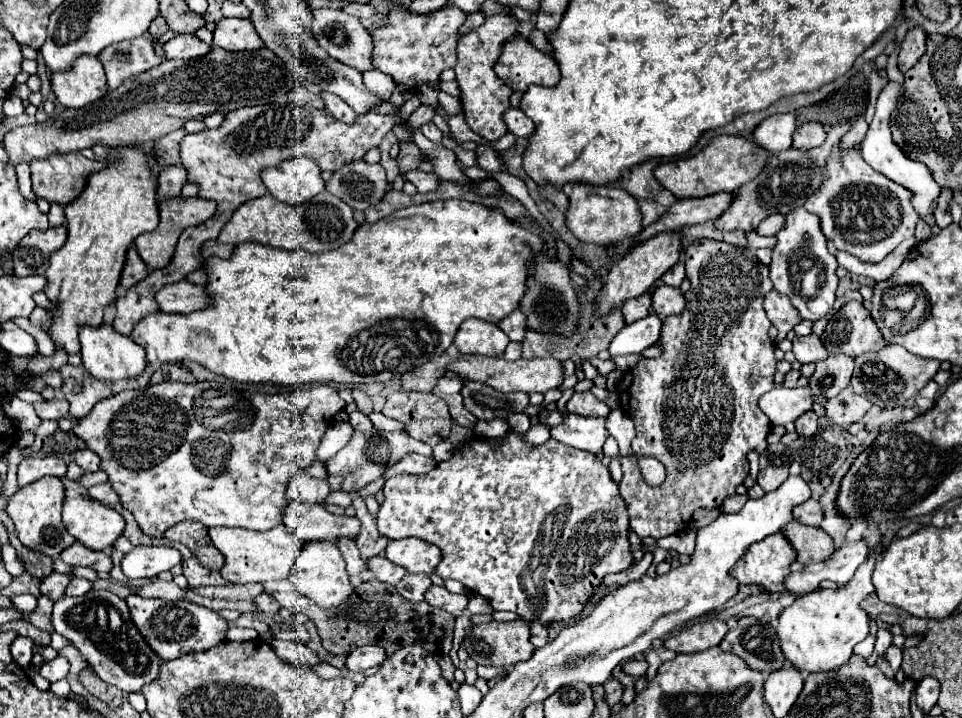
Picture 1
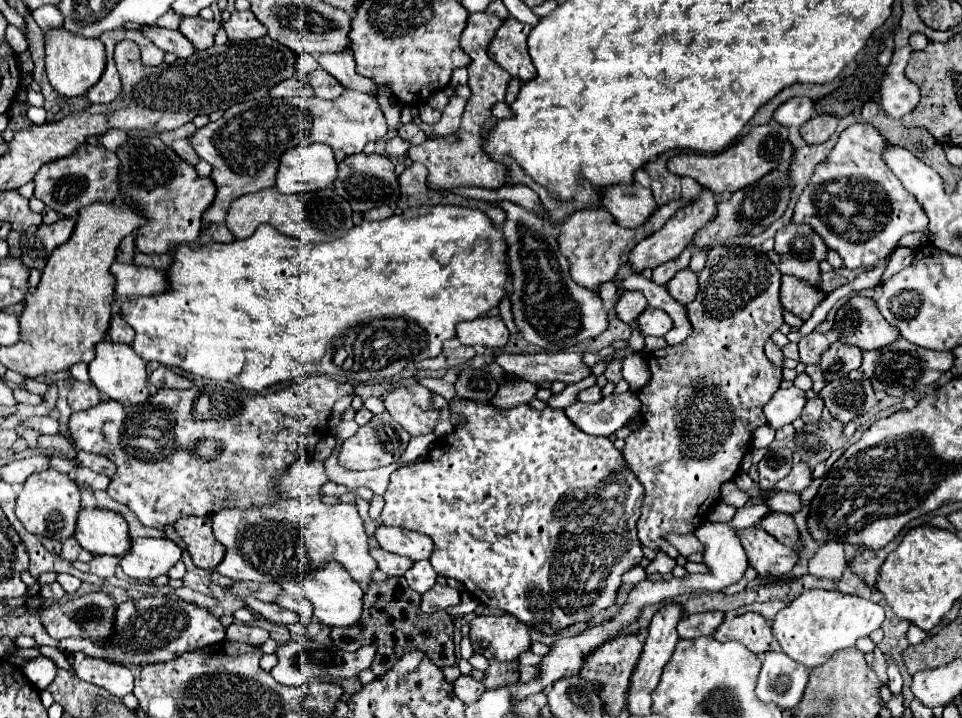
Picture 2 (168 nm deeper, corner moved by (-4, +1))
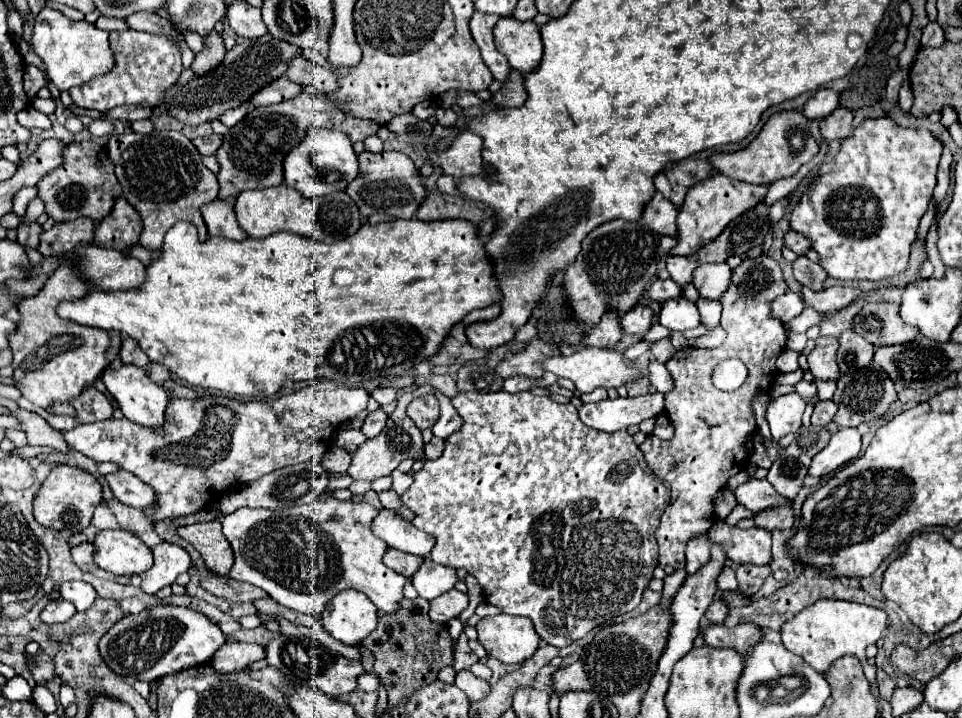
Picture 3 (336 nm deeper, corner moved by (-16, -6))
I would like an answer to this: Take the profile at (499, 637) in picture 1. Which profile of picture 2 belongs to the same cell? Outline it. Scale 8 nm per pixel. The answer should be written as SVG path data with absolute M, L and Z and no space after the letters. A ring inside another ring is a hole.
M512 614L476 616L470 622L470 640L474 652L488 660L516 660L530 648L530 628Z

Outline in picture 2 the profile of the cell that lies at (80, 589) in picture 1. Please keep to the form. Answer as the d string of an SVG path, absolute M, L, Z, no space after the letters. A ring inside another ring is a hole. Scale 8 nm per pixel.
M58 574L56 576L56 582L64 588L66 594L74 594L80 588L80 584L82 584L76 576L70 576L70 574Z

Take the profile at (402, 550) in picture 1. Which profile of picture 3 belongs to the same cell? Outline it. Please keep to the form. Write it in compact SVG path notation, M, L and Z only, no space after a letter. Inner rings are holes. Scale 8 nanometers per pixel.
M382 509L372 521L372 531L376 537L384 539L388 547L418 557L428 557L434 547L432 535L416 529L408 521L402 521L394 511L388 509Z

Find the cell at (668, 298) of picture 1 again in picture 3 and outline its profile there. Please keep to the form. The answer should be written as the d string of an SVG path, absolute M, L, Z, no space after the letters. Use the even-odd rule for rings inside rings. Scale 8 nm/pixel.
M710 263L696 267L692 283L702 299L720 299L720 295L730 285L730 277L732 271L726 263Z

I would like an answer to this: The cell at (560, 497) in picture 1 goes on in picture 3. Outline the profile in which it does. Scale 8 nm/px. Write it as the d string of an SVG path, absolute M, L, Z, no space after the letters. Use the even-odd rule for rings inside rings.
M530 391L522 393L458 393L452 399L454 409L458 415L464 419L464 425L458 433L450 435L446 439L446 449L442 455L434 461L424 461L424 467L414 473L414 483L410 489L402 495L402 503L414 513L412 525L428 531L436 537L434 553L432 559L434 563L446 565L446 567L466 567L468 575L476 577L484 597L488 603L496 605L502 609L502 613L512 613L512 615L524 615L532 619L536 633L550 645L554 647L566 647L578 639L582 639L586 633L596 629L598 625L604 625L606 621L612 621L618 615L630 613L632 609L638 607L642 591L652 579L652 571L658 565L658 543L654 539L654 531L658 527L660 515L666 509L666 487L664 483L648 469L642 451L636 447L632 435L628 431L618 431L618 433L602 433L596 429L586 427L578 411L572 403L560 405L554 403L550 397L540 397Z

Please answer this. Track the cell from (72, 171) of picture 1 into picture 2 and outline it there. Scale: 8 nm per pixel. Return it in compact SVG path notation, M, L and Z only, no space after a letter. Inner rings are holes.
M82 144L66 158L44 164L34 176L34 196L60 216L76 216L94 202L112 202L118 196L118 160L102 144Z

